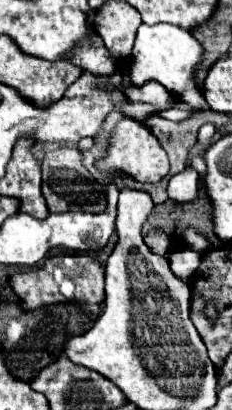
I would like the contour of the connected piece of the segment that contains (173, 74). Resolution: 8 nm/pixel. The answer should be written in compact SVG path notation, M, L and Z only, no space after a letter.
M142 23L138 27L134 49L130 53L128 77L130 83L136 87L142 87L146 81L158 81L169 91L176 92L180 102L192 108L206 110L210 107L194 81L194 71L200 59L202 59L202 47L188 31L168 23L158 23L158 25Z

